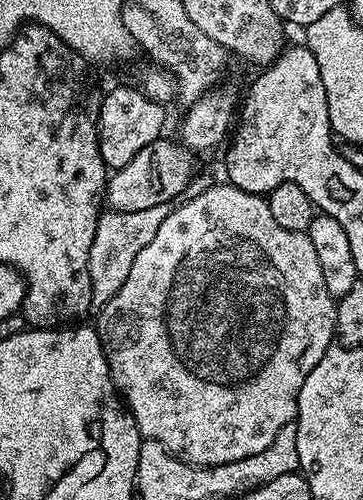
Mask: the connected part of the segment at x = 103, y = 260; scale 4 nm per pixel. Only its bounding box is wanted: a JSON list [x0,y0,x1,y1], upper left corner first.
[89,203,172,308]

